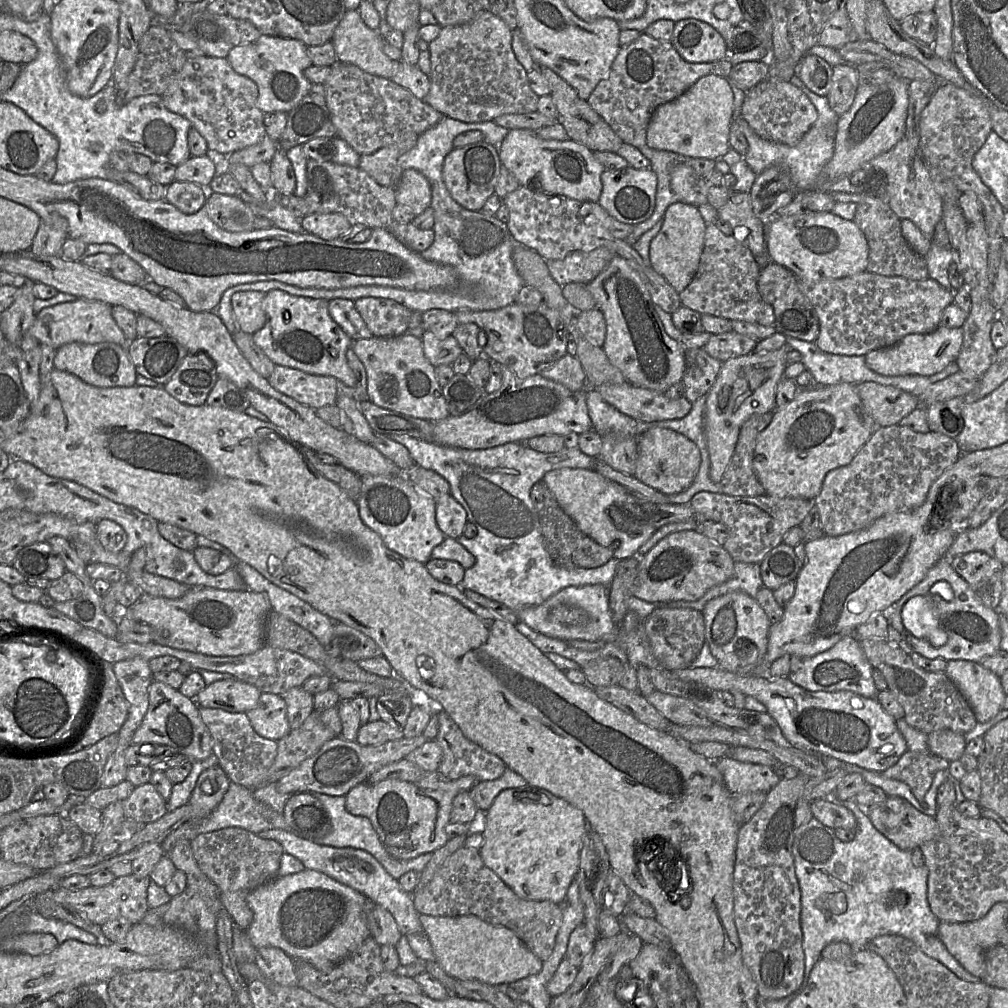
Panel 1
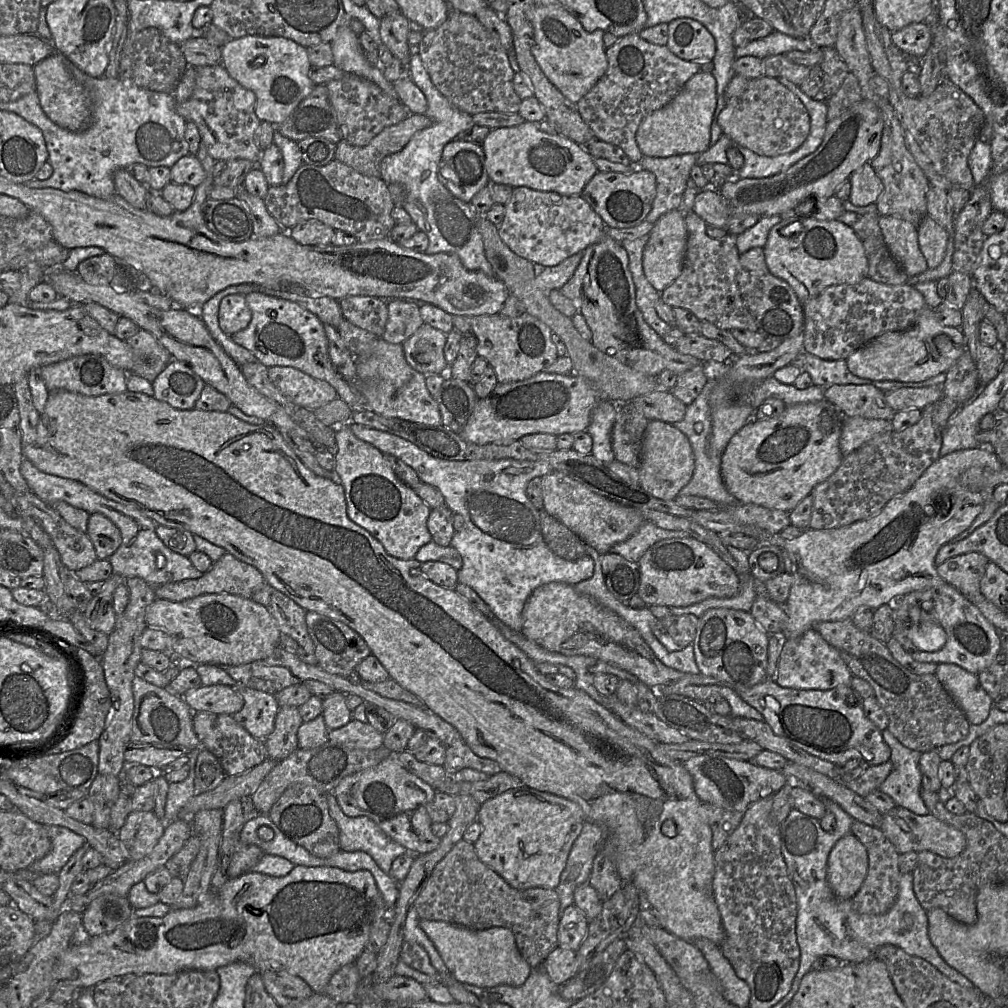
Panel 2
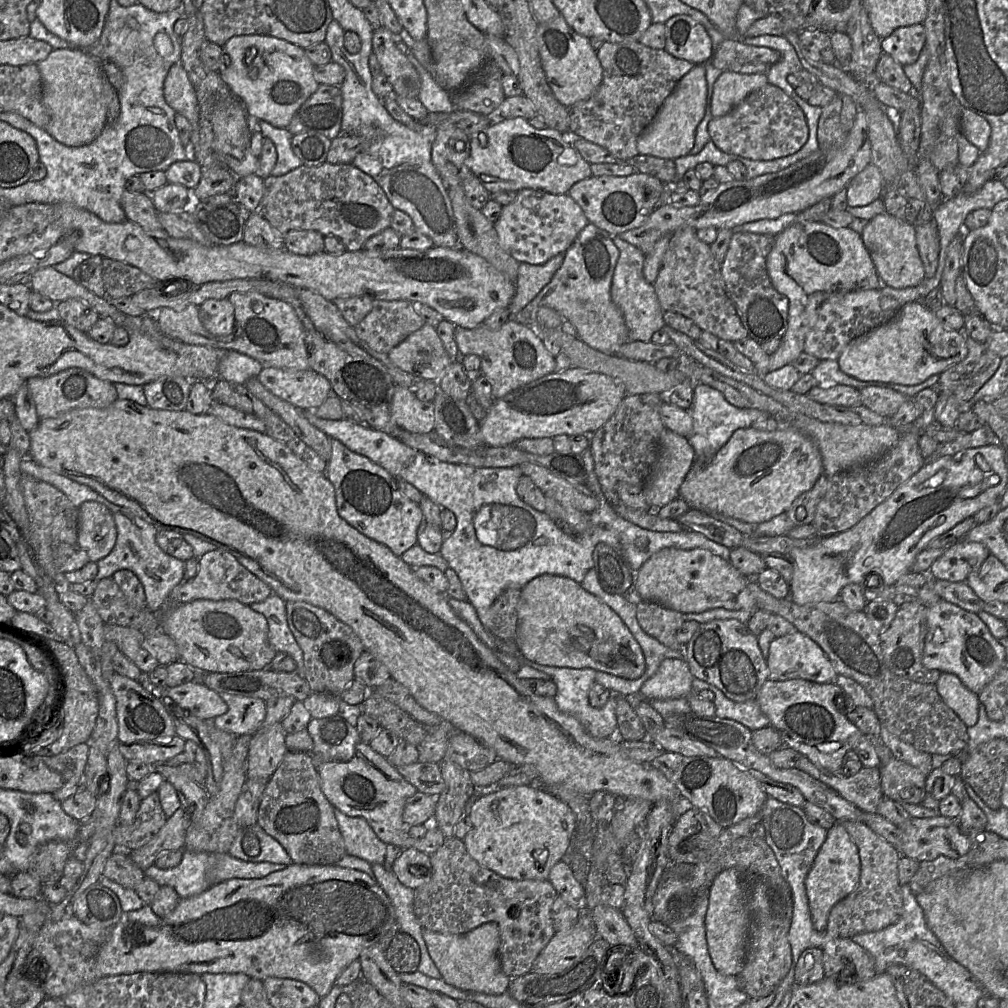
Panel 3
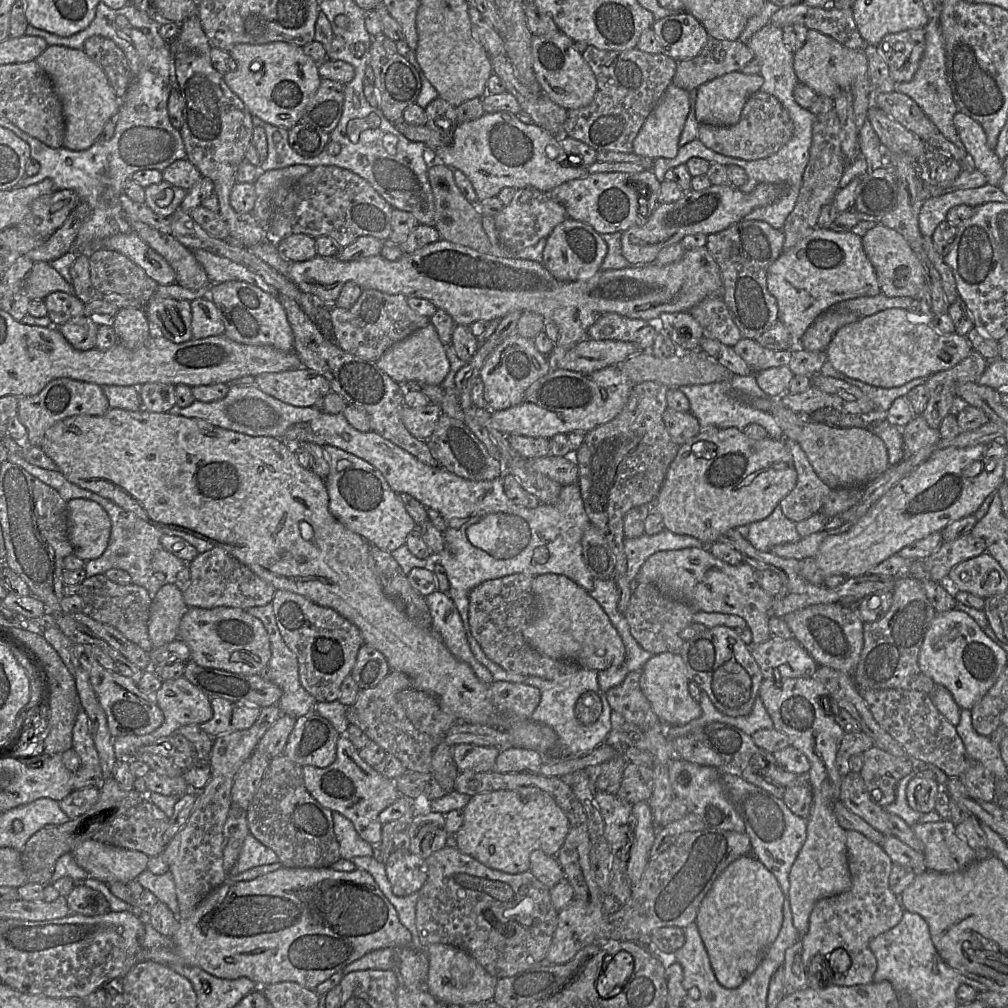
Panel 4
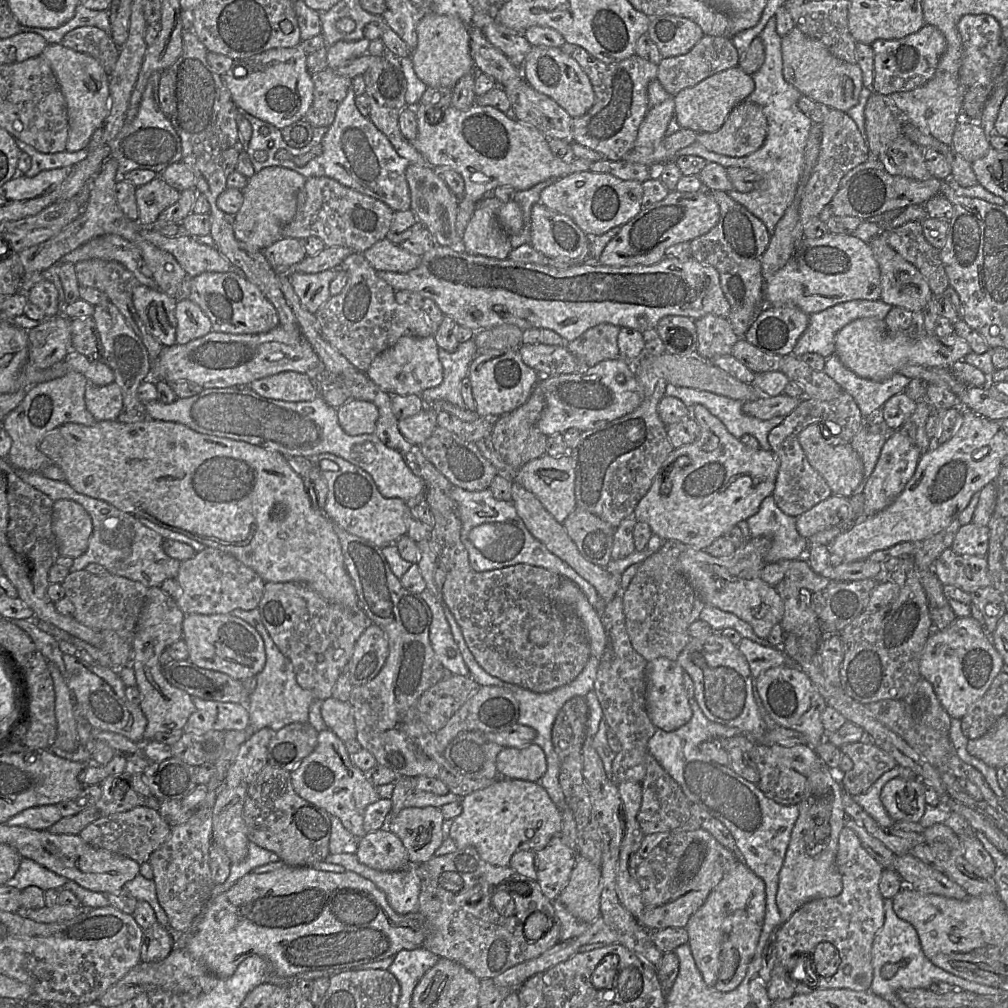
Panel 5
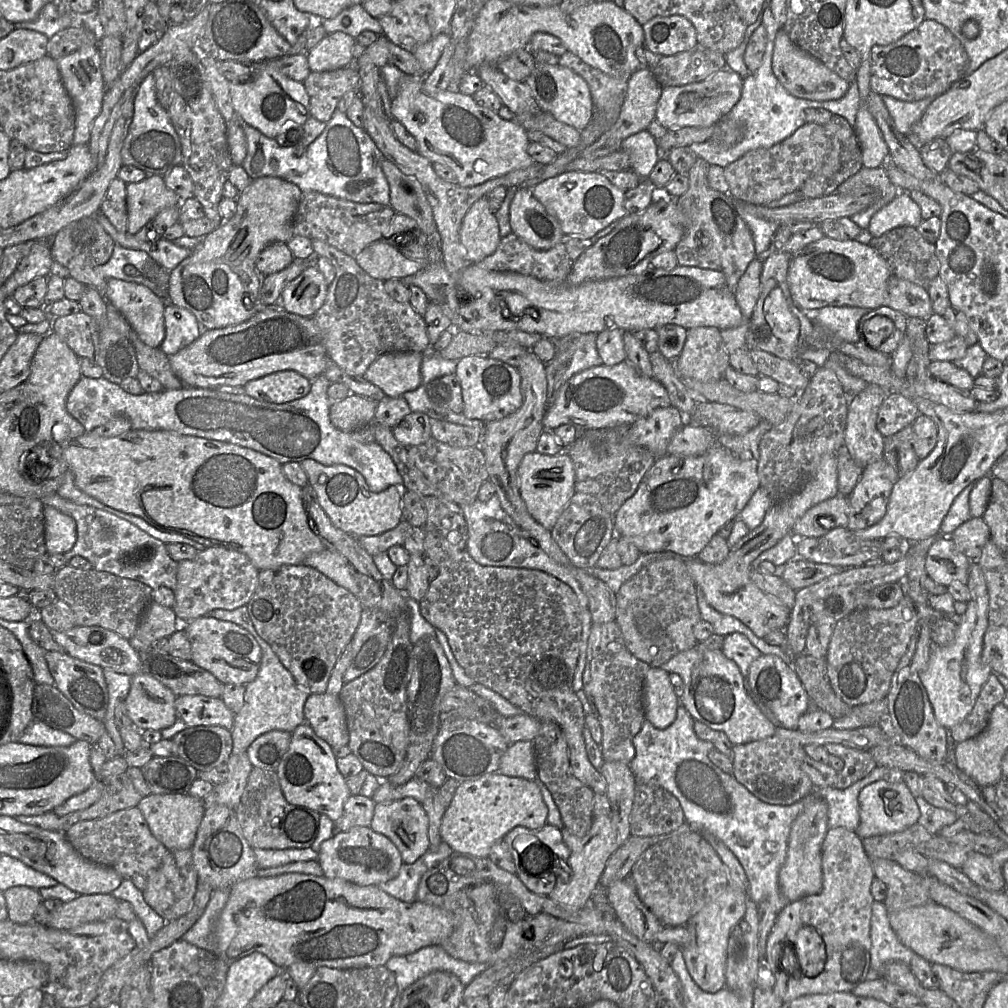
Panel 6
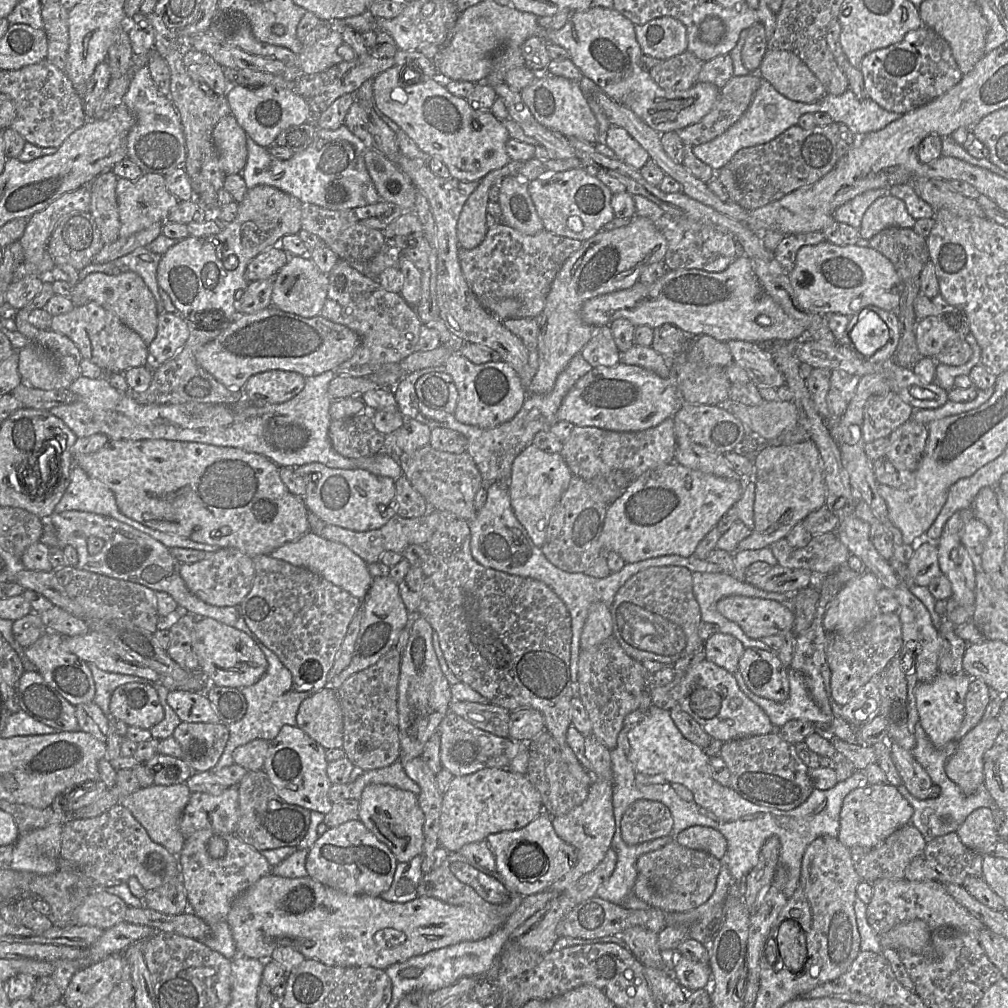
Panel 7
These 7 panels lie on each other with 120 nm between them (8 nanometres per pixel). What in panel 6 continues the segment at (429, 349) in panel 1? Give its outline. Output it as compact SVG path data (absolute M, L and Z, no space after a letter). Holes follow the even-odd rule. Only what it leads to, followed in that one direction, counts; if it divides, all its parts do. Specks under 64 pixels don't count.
M390 352L379 356L363 377L379 387L386 397L400 397L422 383L420 367L425 353Z

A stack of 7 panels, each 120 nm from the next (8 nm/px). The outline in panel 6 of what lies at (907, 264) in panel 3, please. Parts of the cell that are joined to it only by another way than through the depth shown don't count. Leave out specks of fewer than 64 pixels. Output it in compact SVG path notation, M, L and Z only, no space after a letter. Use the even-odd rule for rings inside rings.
M892 275L888 283L888 306L909 317L928 321L934 314L926 288Z

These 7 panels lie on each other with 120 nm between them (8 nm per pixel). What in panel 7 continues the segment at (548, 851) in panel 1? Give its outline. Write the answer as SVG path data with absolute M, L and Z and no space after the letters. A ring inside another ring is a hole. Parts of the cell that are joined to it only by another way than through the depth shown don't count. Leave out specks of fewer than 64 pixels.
M485 768L466 776L453 777L442 797L439 845L449 853L458 853L463 846L484 841L491 834L519 830L541 813L541 806L540 793L530 780L507 768Z

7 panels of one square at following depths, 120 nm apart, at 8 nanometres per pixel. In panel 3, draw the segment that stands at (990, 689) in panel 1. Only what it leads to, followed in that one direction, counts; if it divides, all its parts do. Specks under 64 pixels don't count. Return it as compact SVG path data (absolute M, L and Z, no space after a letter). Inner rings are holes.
M941 672L936 688L946 703L967 727L975 725L979 716L979 694L969 690L958 676L948 672Z

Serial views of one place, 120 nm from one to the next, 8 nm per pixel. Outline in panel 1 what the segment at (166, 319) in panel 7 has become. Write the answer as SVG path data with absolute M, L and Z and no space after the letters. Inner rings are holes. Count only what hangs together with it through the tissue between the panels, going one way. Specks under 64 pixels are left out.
M239 291L232 295L231 304L238 329L249 334L260 330L267 321L264 309L266 293L260 291Z

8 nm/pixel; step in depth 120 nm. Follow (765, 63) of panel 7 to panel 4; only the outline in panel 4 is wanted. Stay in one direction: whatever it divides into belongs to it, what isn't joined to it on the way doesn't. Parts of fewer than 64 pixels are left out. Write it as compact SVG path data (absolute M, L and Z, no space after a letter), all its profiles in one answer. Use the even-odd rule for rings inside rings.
M809 29L803 47L794 52L793 67L798 81L814 90L818 96L836 98L842 93L851 93L854 120L860 130L867 119L867 111L872 105L868 61L863 50L850 49L830 36Z

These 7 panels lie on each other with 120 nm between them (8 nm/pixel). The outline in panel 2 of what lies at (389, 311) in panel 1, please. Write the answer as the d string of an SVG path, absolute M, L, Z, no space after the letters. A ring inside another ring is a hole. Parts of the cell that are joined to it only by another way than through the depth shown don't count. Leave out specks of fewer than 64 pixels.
M347 296L339 300L343 317L377 337L384 333L388 320L387 301L374 296Z

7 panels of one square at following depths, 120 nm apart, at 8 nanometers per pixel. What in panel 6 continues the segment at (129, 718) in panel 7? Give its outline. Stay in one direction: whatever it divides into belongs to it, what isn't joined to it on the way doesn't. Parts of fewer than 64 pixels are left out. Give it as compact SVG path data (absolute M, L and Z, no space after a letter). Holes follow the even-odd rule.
M146 672L132 676L129 693L124 699L128 717L139 730L158 730L172 726L177 719L176 695L161 682Z

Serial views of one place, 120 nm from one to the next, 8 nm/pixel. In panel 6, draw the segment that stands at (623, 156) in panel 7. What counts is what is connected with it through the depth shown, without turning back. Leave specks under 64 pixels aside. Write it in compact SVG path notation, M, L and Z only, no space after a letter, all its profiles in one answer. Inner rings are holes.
M647 131L633 134L621 142L620 150L630 157L630 169L646 180L662 156L654 137Z

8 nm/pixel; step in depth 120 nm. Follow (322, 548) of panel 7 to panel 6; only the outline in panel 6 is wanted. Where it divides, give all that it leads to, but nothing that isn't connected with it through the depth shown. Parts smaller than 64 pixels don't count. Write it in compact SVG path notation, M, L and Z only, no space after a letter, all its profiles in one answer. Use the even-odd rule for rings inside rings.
M327 547L321 552L313 553L304 560L304 565L315 568L337 585L358 595L360 588L355 576L355 570L340 554Z

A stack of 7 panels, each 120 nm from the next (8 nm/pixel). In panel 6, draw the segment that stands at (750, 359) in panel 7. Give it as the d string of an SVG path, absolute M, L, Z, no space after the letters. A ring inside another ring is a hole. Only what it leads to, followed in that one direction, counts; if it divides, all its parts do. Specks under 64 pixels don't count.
M749 349L749 352L760 376L770 377L779 384L791 386L797 391L804 391L807 387L810 377L803 373L799 364L762 350Z

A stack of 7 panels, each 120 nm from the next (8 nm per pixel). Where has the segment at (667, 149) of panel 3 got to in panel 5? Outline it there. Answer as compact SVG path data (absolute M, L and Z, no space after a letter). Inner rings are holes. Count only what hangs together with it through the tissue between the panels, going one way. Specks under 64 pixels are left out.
M672 96L650 108L639 127L635 148L651 147L662 140L674 114L675 102Z

